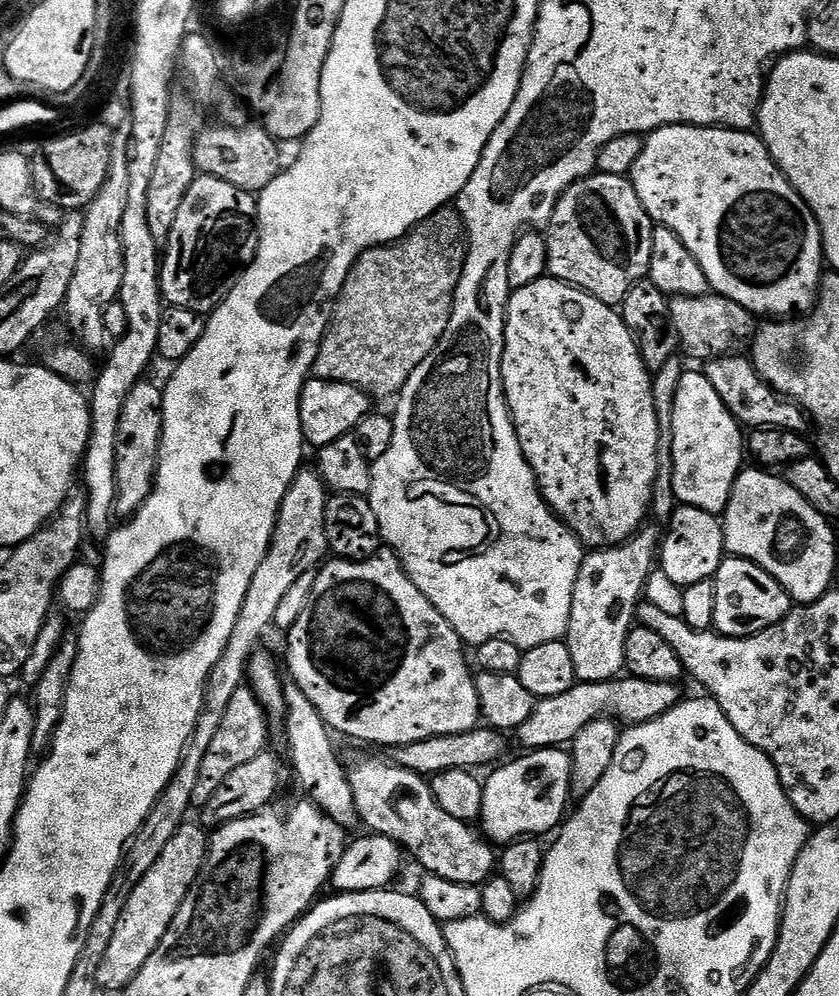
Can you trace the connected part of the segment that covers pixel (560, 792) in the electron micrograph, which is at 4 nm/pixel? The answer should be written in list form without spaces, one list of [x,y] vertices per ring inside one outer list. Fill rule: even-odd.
[[[537,748],[524,755],[528,756],[501,763],[495,770],[489,771],[488,780],[483,781],[479,823],[484,824],[483,835],[496,846],[507,846],[521,838],[540,838],[543,832],[555,833],[569,811],[571,755],[564,748]]]

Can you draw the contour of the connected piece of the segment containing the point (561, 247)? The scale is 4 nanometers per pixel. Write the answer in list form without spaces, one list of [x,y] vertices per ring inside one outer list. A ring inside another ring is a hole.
[[[593,174],[574,182],[564,191],[556,204],[552,221],[546,226],[548,241],[547,275],[554,280],[573,284],[576,288],[588,292],[603,304],[623,305],[626,294],[640,280],[648,275],[652,257],[653,223],[646,214],[638,194],[628,176],[614,174]]]

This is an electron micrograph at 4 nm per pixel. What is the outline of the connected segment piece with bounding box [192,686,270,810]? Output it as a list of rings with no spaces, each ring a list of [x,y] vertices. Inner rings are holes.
[[[245,686],[238,689],[230,707],[226,709],[226,718],[222,718],[222,726],[218,726],[218,734],[214,742],[210,742],[210,750],[206,750],[206,758],[202,758],[202,774],[198,774],[198,787],[194,790],[192,799],[193,809],[199,810],[214,798],[214,790],[226,782],[226,778],[238,766],[246,766],[250,758],[258,758],[260,753],[265,751],[270,733],[268,717],[265,716],[258,698],[254,695],[251,688]]]

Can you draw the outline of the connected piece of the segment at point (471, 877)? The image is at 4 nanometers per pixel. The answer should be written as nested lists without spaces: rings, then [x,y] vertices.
[[[360,760],[356,765],[348,768],[348,781],[350,790],[354,790],[354,806],[356,815],[361,825],[365,824],[369,833],[377,836],[385,836],[400,845],[405,853],[408,852],[421,864],[423,870],[429,876],[446,878],[446,882],[458,882],[459,884],[474,884],[482,886],[491,880],[498,868],[498,852],[495,847],[479,831],[476,832],[471,823],[466,820],[453,818],[446,814],[442,806],[432,793],[431,783],[425,777],[416,772],[406,770],[401,764],[384,760]]]

